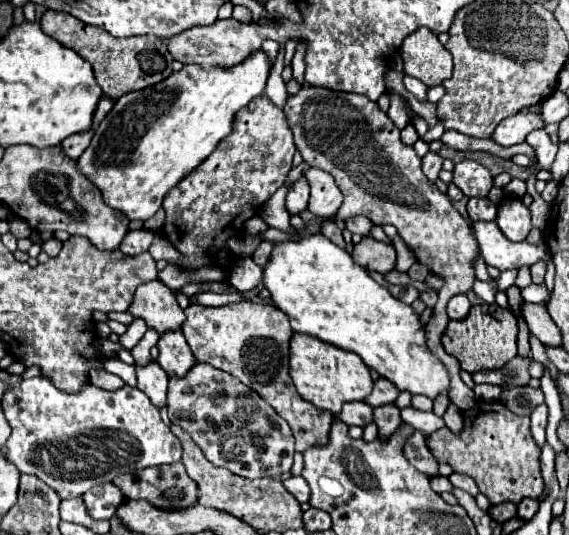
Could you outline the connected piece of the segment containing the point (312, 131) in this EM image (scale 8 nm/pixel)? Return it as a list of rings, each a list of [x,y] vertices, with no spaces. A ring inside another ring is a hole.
[[[306,85],[298,95],[288,97],[284,113],[304,163],[330,173],[338,187],[346,187],[346,199],[336,215],[340,219],[366,215],[374,225],[394,225],[398,235],[412,247],[418,261],[446,281],[438,291],[434,317],[426,325],[426,343],[450,371],[450,401],[460,411],[472,409],[474,391],[460,379],[460,363],[442,347],[442,335],[450,321],[446,305],[450,297],[468,293],[476,279],[472,261],[480,251],[466,219],[454,209],[452,201],[426,179],[416,151],[400,141],[400,129],[368,97]]]

